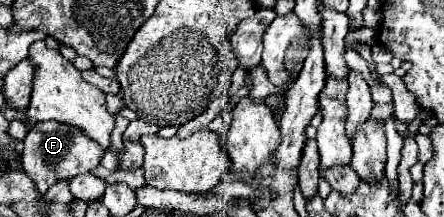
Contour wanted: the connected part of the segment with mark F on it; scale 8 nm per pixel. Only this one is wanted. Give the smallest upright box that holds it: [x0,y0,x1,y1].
[22,122,108,194]

